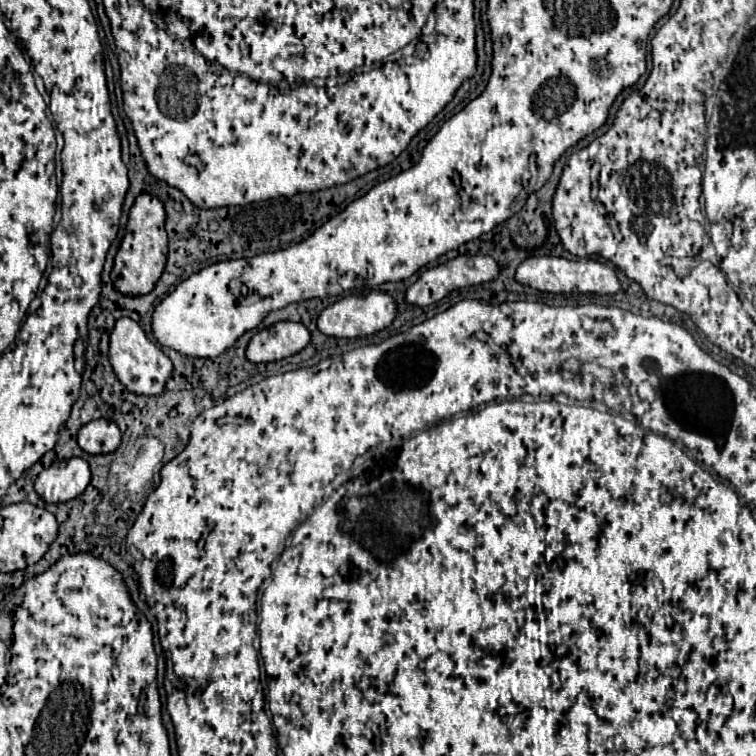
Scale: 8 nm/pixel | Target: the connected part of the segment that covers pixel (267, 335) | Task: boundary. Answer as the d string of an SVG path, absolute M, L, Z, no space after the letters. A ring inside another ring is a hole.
M279 321L257 331L247 343L245 357L251 363L269 363L299 353L309 345L309 331L303 323Z

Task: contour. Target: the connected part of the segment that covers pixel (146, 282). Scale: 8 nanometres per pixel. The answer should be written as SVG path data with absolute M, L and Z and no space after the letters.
M141 193L129 213L127 235L115 257L111 279L117 291L123 295L143 295L149 293L159 281L167 259L167 233L165 233L165 207L161 199L151 193Z

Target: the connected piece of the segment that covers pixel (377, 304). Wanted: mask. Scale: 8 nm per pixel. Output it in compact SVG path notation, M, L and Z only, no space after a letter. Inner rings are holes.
M369 291L369 293L361 293L361 295L349 295L343 297L339 301L335 301L333 305L327 305L319 317L317 317L317 329L329 337L363 337L363 335L371 335L375 331L381 331L385 327L391 325L391 321L395 319L395 301L393 297L389 297L383 291Z

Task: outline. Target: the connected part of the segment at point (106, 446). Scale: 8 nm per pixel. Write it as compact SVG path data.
M109 419L89 421L89 425L83 425L79 429L77 443L89 455L113 453L119 447L119 443L121 443L121 431Z

